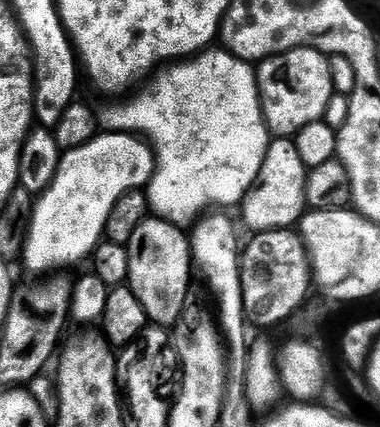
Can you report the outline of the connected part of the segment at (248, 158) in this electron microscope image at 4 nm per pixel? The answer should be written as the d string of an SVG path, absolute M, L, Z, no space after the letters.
M225 49L215 50L204 50L194 57L172 62L170 65L156 70L150 76L152 79L148 81L147 87L141 88L132 99L127 99L124 103L115 103L112 107L105 108L103 115L101 111L101 123L108 132L134 133L136 136L142 137L149 144L155 155L155 171L152 172L151 181L145 188L147 201L150 210L158 218L163 219L167 223L173 223L176 227L186 228L188 225L194 224L200 216L210 212L212 209L238 208L242 204L243 198L247 196L249 188L255 183L256 177L261 173L261 165L265 161L267 150L271 147L271 140L273 138L271 132L267 129L267 122L263 120L263 106L259 103L259 81L256 68L250 63L243 62L236 55L231 55Z

